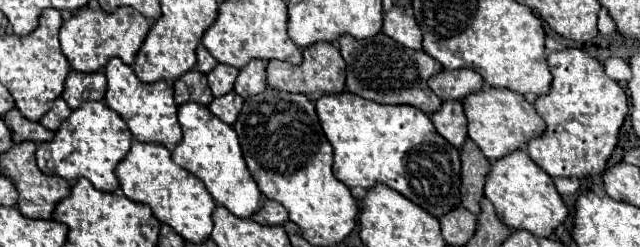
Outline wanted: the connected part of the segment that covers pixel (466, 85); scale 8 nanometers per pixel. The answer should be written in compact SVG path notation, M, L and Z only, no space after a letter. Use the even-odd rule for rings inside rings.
M443 70L429 80L429 88L443 100L463 100L483 88L483 78L471 70Z

